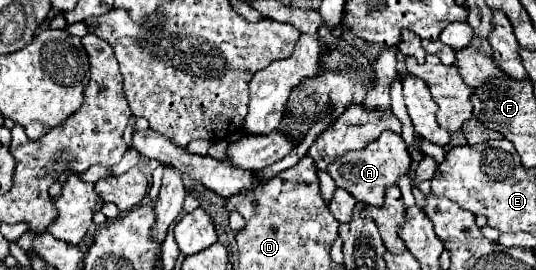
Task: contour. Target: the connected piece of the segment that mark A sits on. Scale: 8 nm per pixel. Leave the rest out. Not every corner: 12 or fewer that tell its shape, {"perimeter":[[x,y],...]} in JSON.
{"perimeter":[[384,131],[330,163],[336,187],[380,207],[410,169],[406,143]]}

